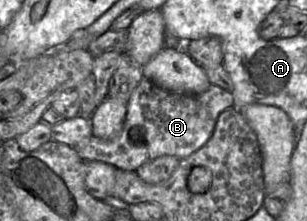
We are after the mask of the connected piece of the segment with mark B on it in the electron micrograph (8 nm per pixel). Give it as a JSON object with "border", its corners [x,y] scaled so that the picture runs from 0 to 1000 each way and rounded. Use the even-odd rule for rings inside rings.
{"border":[[[466,353],[417,462],[397,593],[368,629],[293,615],[238,665],[283,729],[329,729],[381,765],[443,774],[469,738],[531,701],[606,715],[687,624],[713,520],[762,489],[749,412],[704,385],[651,425],[590,425],[537,407]]]}

